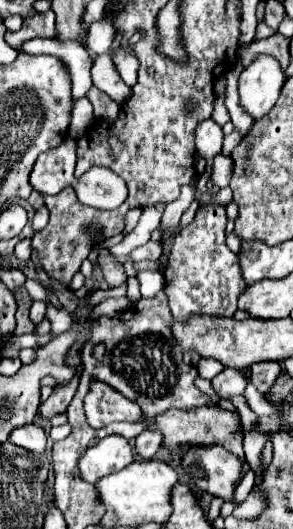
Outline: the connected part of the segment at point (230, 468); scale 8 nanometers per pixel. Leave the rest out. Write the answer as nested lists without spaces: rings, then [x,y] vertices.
[[[193,446],[181,456],[181,468],[191,476],[191,482],[225,500],[233,498],[241,466],[243,462],[221,446]]]

